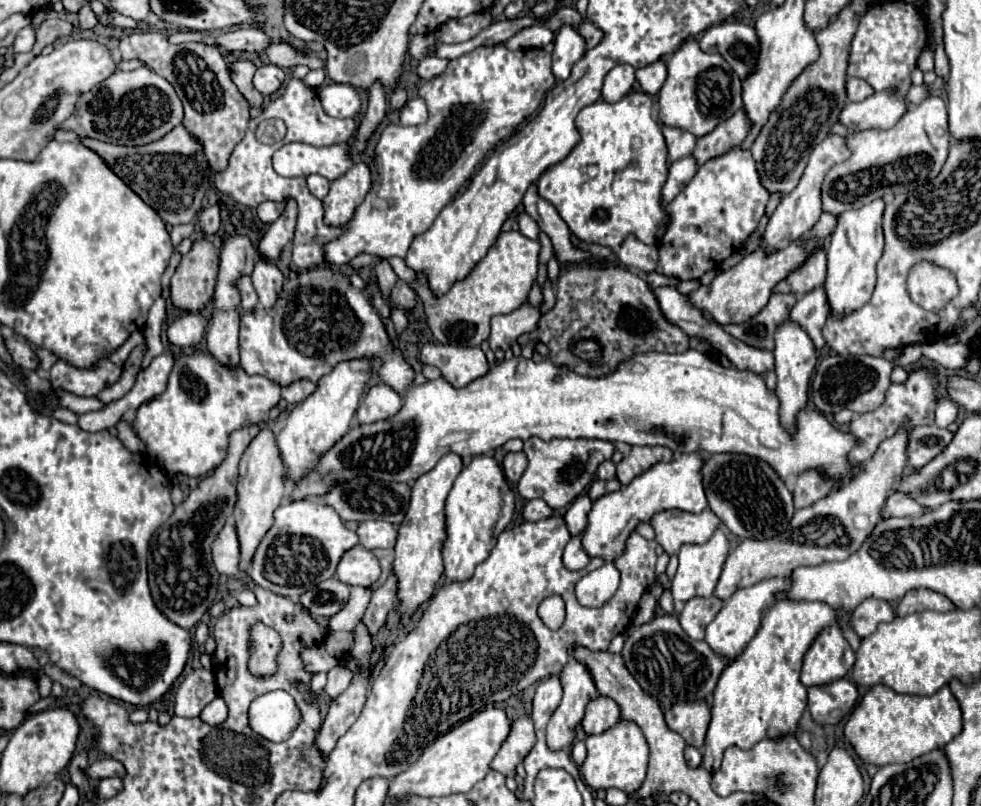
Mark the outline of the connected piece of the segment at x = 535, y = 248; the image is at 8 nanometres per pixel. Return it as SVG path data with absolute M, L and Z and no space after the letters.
M501 232L497 242L489 248L487 256L475 266L475 270L461 282L457 282L445 296L435 298L431 290L416 280L416 273L399 257L388 259L397 276L407 282L423 300L427 324L433 338L439 344L451 346L481 346L489 338L489 320L497 314L509 314L527 302L527 294L537 280L537 256L541 244L525 238L521 232Z

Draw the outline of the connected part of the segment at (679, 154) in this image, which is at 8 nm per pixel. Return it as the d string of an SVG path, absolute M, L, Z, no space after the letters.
M663 126L663 136L665 136L665 142L667 142L667 164L671 166L675 160L681 160L681 158L687 158L691 156L693 148L695 148L695 142L697 138L689 132L683 132L679 128L669 128L669 126Z

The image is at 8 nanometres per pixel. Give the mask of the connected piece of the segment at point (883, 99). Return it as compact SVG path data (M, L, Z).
M891 90L875 92L861 102L847 102L839 114L839 122L849 132L861 132L867 128L891 128L905 114L905 110L905 100L899 100Z

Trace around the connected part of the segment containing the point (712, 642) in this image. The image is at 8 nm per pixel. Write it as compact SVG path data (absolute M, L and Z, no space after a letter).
M771 578L771 580L763 580L763 582L749 586L749 588L739 588L729 600L725 600L725 604L719 610L719 614L715 616L715 620L707 626L705 642L717 654L727 656L727 658L735 658L747 646L747 642L755 636L755 632L761 624L763 612L775 604L775 594L779 590L789 588L789 584L791 584L789 578Z

